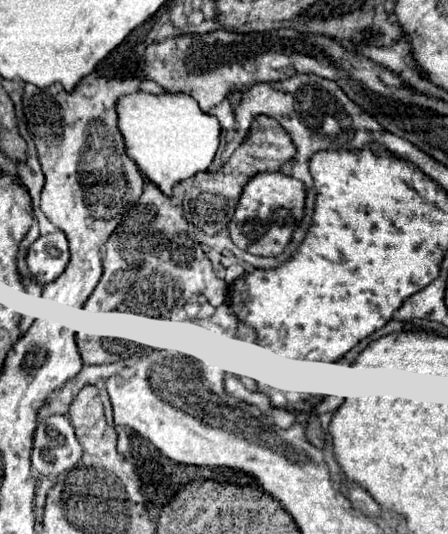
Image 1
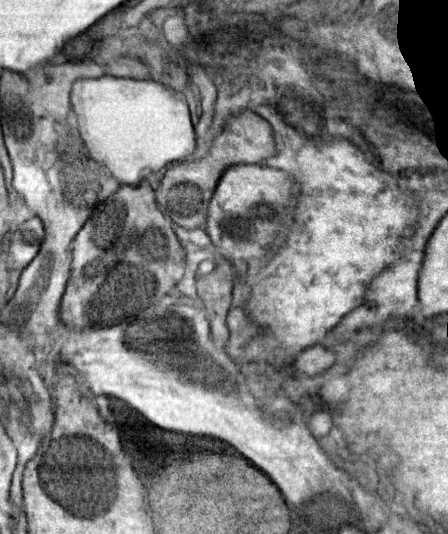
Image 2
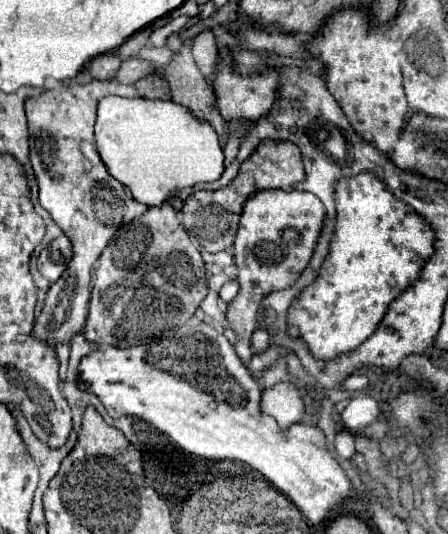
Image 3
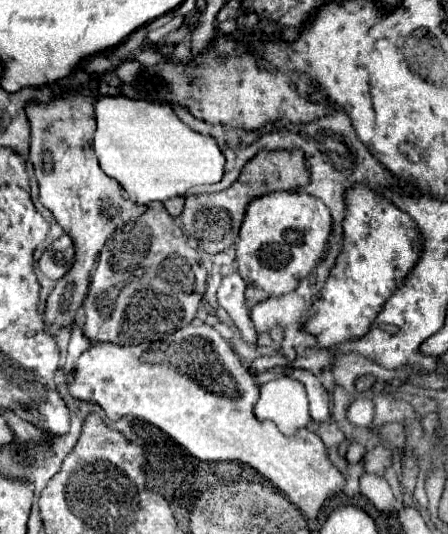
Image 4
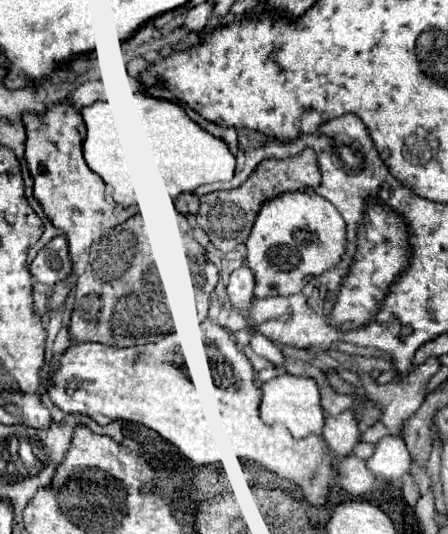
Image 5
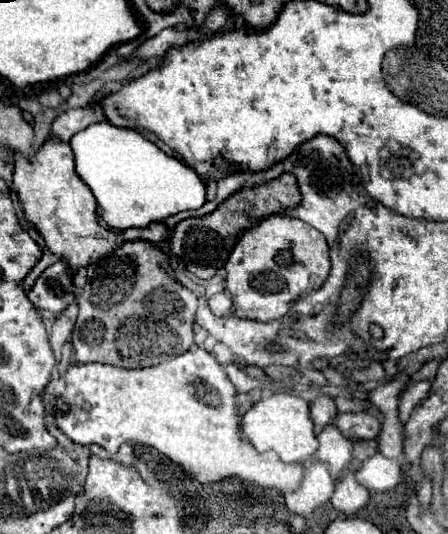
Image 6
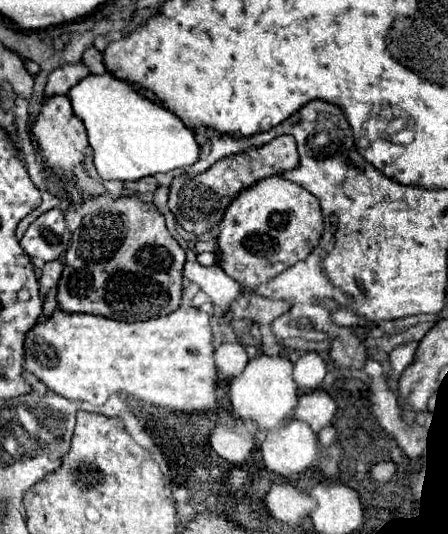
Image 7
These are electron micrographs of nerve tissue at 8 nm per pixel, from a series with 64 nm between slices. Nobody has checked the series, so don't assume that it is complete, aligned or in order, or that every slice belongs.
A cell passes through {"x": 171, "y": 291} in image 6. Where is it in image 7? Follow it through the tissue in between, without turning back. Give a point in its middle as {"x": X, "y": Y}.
{"x": 124, "y": 266}

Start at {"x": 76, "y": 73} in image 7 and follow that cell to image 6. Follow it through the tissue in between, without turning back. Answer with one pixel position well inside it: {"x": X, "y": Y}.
{"x": 72, "y": 121}

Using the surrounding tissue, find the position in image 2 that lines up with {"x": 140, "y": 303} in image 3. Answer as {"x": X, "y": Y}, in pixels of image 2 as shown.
{"x": 116, "y": 283}

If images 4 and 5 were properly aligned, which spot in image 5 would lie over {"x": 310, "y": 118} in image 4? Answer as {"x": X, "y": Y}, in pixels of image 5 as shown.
{"x": 319, "y": 115}

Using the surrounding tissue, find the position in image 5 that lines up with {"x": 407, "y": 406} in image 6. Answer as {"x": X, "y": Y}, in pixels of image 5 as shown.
{"x": 421, "y": 391}

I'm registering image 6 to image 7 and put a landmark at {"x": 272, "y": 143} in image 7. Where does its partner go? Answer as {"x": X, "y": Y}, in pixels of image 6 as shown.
{"x": 275, "y": 184}

